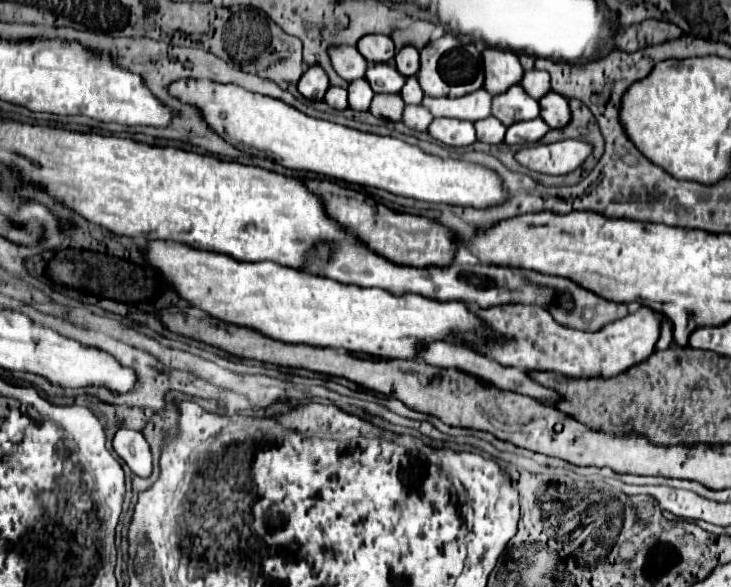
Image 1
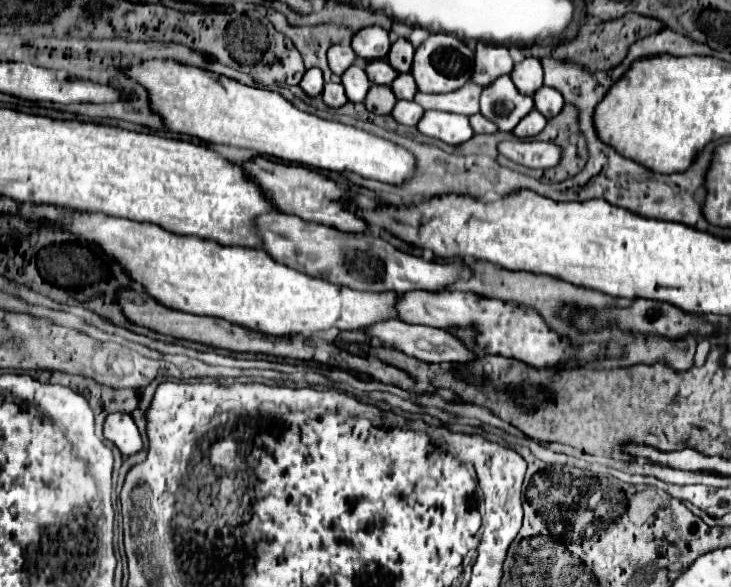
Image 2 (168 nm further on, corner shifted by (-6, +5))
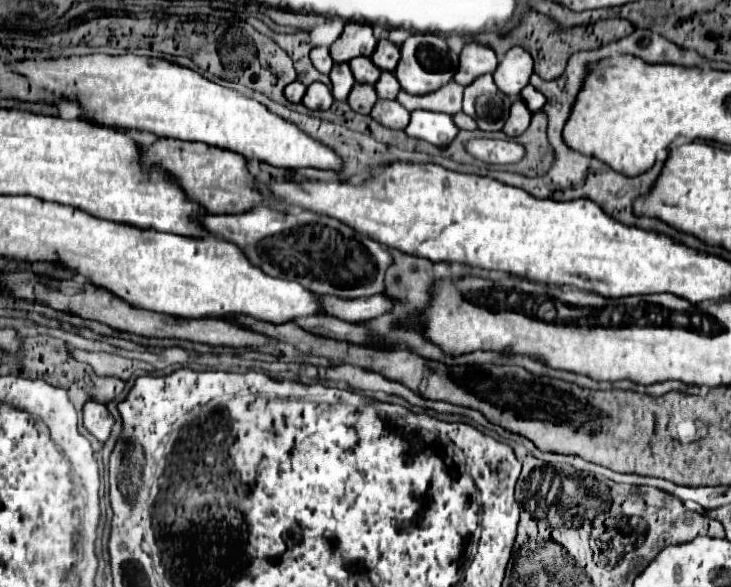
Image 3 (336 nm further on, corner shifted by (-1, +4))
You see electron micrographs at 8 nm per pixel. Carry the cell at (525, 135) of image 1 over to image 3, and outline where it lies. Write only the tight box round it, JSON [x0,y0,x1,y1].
[503,99,531,137]

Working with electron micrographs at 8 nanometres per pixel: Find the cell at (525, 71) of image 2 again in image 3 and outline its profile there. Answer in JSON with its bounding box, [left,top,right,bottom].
[493,49,533,97]

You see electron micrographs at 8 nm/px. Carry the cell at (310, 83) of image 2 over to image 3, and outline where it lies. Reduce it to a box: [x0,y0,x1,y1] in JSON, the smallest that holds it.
[283,81,305,103]

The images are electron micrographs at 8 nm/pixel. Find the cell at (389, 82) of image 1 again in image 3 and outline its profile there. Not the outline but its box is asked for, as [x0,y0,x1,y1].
[349,57,381,85]

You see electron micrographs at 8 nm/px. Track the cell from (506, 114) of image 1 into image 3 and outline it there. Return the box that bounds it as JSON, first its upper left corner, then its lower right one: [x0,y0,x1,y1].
[463,75,511,131]

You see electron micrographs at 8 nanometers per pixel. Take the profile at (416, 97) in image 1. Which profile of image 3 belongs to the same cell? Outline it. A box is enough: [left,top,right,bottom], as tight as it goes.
[375,71,401,99]

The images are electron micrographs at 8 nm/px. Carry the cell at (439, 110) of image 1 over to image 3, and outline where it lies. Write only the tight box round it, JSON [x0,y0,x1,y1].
[397,81,463,115]

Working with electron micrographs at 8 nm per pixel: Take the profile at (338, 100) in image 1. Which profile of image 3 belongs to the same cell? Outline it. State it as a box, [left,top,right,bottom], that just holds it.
[301,83,333,109]

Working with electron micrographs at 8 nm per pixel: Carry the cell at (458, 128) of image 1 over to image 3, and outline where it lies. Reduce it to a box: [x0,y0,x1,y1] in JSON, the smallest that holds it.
[405,111,459,147]

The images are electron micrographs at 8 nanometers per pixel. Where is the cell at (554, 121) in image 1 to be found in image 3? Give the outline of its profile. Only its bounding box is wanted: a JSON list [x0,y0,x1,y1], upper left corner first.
[521,85,545,111]

